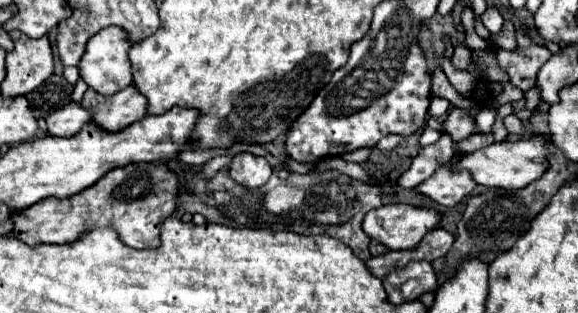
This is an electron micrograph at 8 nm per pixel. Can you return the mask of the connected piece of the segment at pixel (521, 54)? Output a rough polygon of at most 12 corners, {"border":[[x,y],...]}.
{"border":[[523,29],[513,51],[493,49],[511,83],[529,91],[551,51]]}

